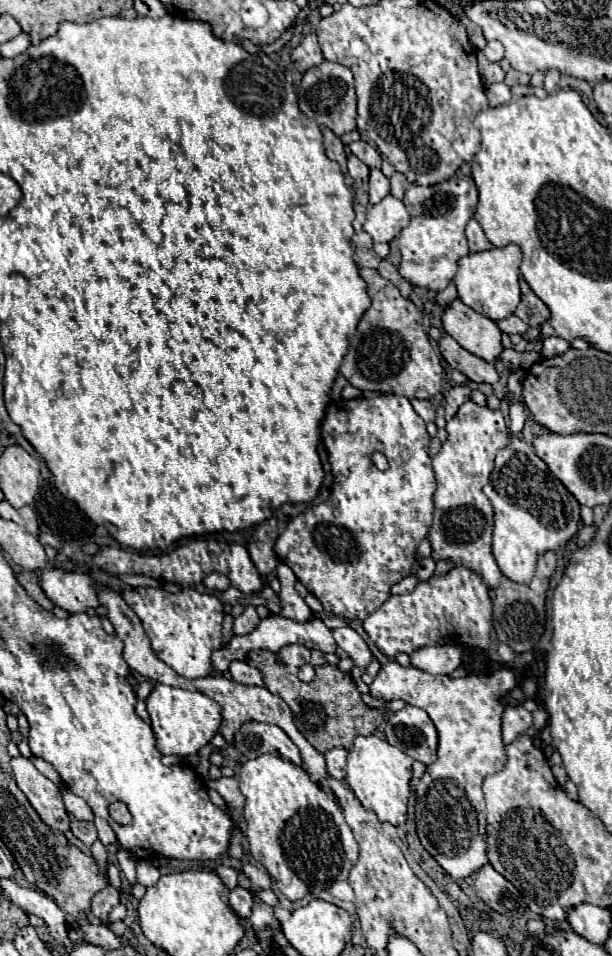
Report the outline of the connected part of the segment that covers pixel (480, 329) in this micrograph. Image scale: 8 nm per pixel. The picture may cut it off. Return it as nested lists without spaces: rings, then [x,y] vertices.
[[[454,299],[442,311],[444,331],[454,337],[466,351],[482,357],[488,363],[494,363],[502,351],[502,331],[498,325],[464,305],[460,299]]]

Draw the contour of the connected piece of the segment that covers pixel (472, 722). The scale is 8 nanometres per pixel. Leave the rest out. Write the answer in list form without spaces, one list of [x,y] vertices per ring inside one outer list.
[[[388,661],[386,665],[382,665],[378,677],[376,677],[374,683],[370,685],[370,693],[372,693],[374,697],[386,699],[386,701],[402,699],[402,701],[406,701],[406,703],[410,703],[410,705],[414,705],[414,707],[424,709],[424,711],[430,715],[430,719],[434,721],[436,729],[438,729],[438,739],[440,739],[440,741],[438,741],[438,759],[436,759],[436,763],[428,765],[424,777],[422,777],[422,779],[418,781],[418,785],[416,785],[416,793],[418,793],[418,795],[416,795],[416,827],[418,827],[418,837],[420,837],[424,849],[444,867],[444,871],[446,871],[454,881],[456,881],[456,879],[470,877],[474,871],[478,871],[482,865],[488,863],[488,857],[486,857],[486,805],[484,805],[484,795],[482,795],[482,781],[484,781],[486,775],[500,771],[500,769],[504,767],[504,763],[506,763],[506,751],[504,751],[504,743],[502,743],[502,735],[500,735],[500,719],[502,719],[502,711],[504,711],[504,705],[500,703],[500,697],[502,697],[506,691],[514,689],[514,687],[516,687],[516,675],[514,675],[510,669],[494,669],[490,675],[468,675],[468,677],[462,677],[462,679],[450,679],[450,677],[446,677],[446,675],[428,675],[428,673],[416,669],[416,667],[400,667],[396,661]]]

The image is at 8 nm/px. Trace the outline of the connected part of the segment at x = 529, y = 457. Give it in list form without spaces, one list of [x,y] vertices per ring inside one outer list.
[[[512,439],[508,447],[498,451],[496,467],[490,475],[494,493],[488,499],[494,505],[494,557],[502,575],[516,583],[528,583],[534,577],[536,561],[546,551],[556,551],[566,545],[566,541],[578,531],[580,505],[572,509],[568,497],[570,491],[550,473],[546,463],[534,455],[532,445]]]

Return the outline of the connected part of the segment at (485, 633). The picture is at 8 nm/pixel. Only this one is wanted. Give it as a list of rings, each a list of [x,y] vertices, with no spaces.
[[[454,567],[442,577],[432,575],[408,595],[392,595],[364,621],[364,631],[388,659],[394,659],[398,653],[412,655],[412,651],[426,645],[468,645],[486,653],[490,647],[490,629],[490,589],[482,577],[468,567]]]

